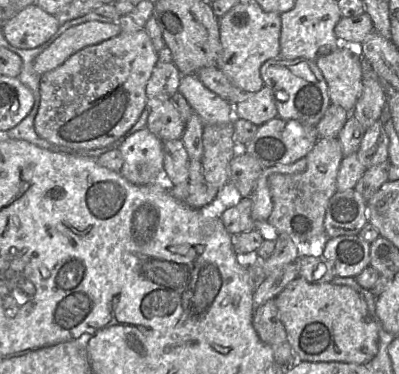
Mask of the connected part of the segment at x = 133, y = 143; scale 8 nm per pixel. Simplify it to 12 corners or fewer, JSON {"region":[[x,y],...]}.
{"region":[[144,128],[119,144],[119,173],[170,188],[162,141]]}

